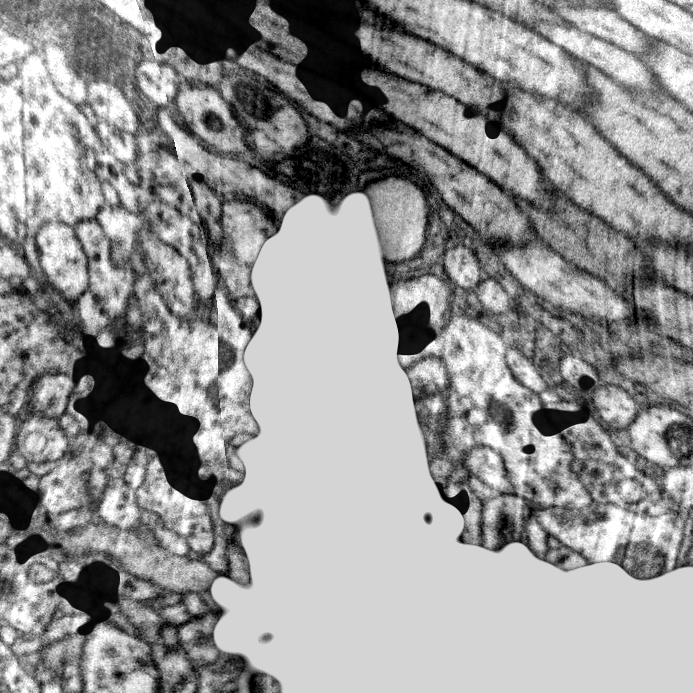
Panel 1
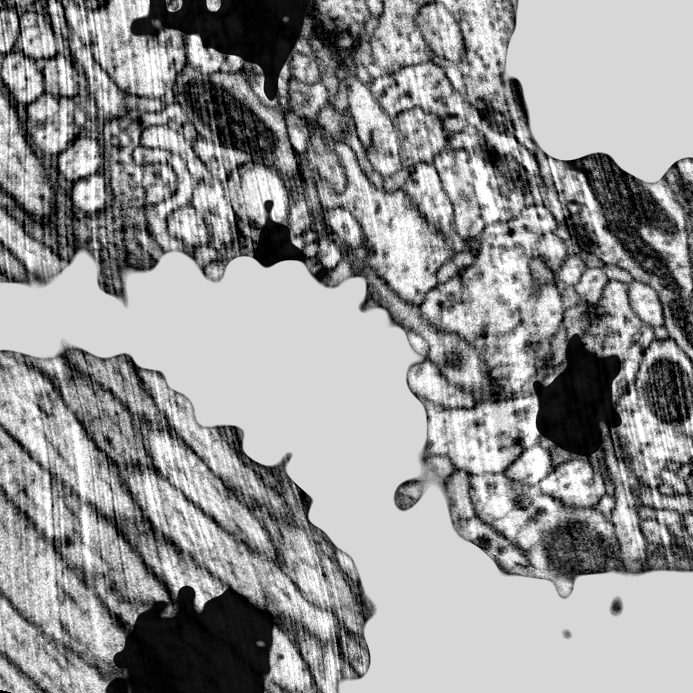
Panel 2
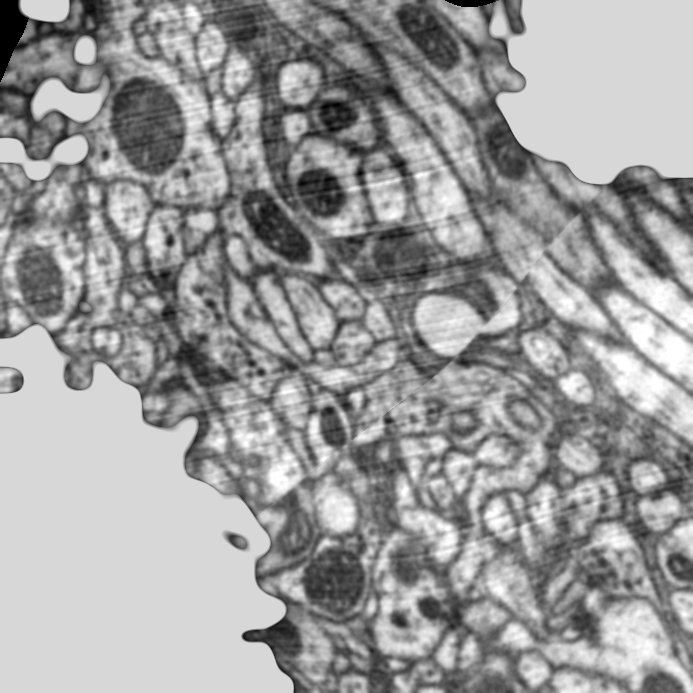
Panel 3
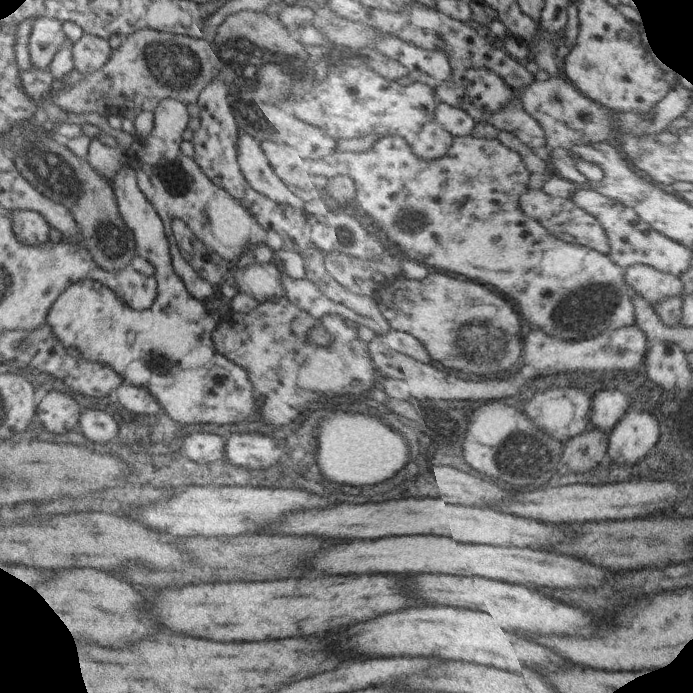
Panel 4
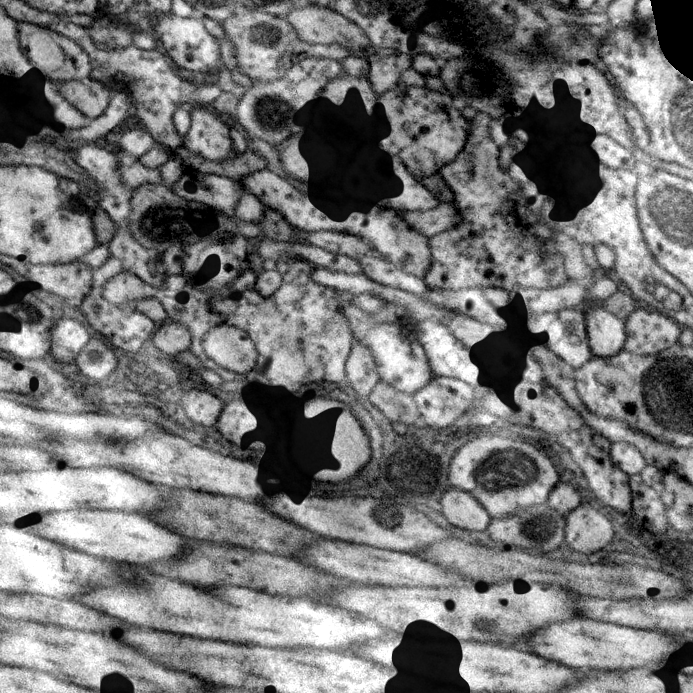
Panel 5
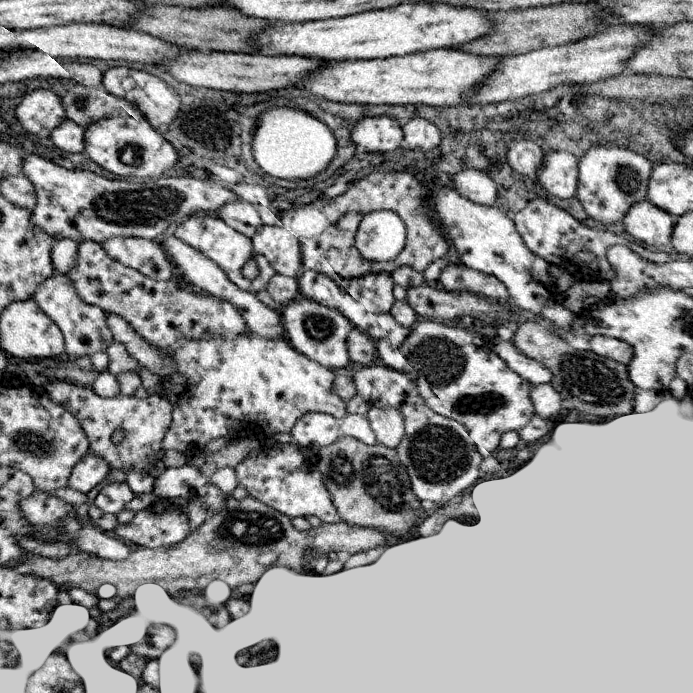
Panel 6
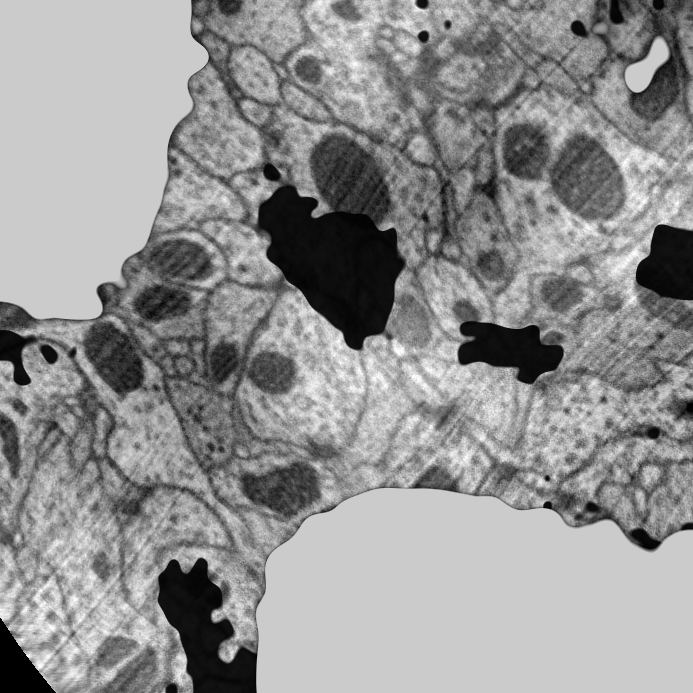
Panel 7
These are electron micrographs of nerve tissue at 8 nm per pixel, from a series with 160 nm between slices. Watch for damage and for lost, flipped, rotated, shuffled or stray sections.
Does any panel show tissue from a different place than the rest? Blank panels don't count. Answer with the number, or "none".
7

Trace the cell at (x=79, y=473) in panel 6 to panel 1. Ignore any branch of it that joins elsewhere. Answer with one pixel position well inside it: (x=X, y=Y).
(x=50, y=395)

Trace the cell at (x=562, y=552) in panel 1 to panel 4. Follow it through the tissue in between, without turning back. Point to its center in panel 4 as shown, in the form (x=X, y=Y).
(x=29, y=227)

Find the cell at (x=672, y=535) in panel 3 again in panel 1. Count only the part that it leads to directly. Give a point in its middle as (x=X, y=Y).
(x=665, y=436)

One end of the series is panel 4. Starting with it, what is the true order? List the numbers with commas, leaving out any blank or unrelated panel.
4, 1, 6, 3, 5, 2

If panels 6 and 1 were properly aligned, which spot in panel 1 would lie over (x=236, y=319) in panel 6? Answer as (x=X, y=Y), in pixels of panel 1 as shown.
(x=231, y=313)

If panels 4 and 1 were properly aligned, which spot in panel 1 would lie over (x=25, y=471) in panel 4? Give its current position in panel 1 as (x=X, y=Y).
(x=665, y=380)

